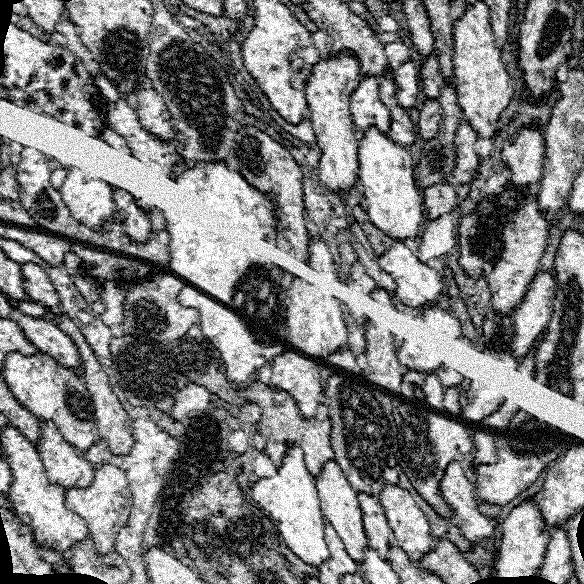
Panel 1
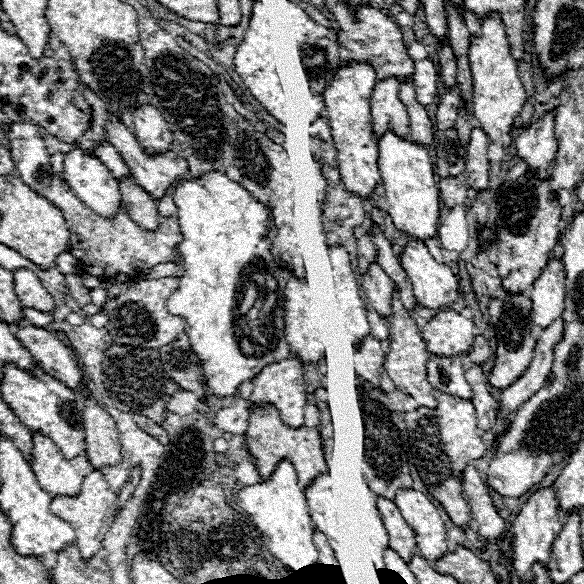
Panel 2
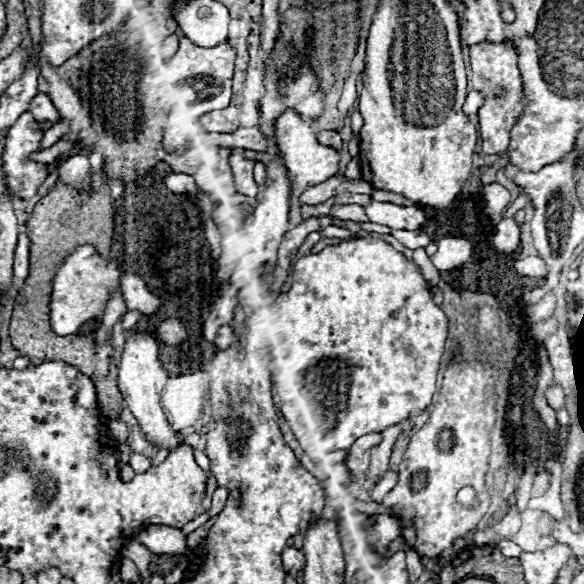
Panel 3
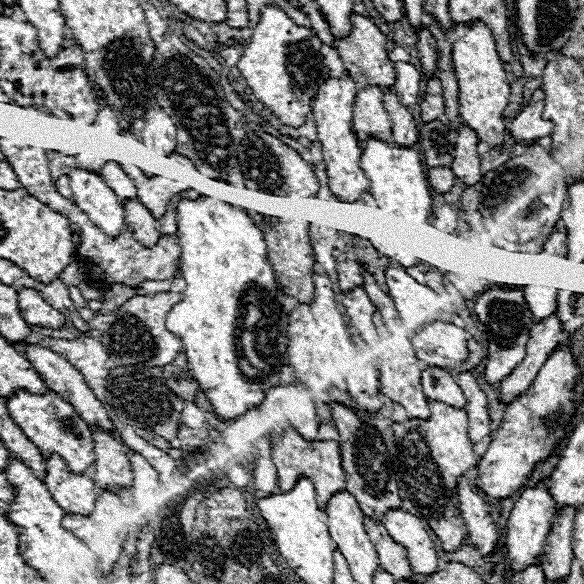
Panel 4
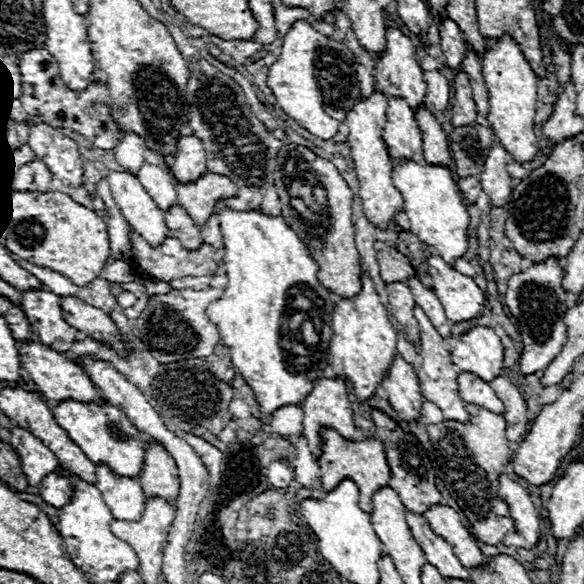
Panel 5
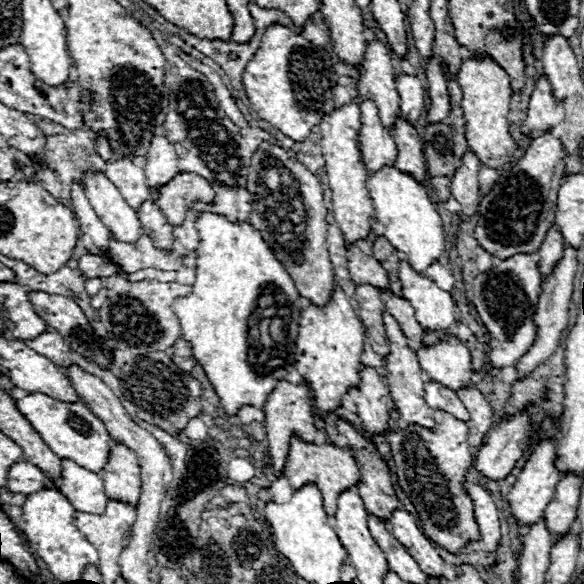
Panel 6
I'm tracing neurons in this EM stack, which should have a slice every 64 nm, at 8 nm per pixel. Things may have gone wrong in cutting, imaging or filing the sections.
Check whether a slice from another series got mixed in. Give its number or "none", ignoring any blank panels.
3

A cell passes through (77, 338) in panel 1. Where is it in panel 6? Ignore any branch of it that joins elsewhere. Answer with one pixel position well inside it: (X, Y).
(122, 478)

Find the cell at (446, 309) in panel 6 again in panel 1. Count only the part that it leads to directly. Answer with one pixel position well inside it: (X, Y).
(417, 285)

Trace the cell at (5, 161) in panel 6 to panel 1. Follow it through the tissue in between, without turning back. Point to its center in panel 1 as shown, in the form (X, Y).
(6, 186)

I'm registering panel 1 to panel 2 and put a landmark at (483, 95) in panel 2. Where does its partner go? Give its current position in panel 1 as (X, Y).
(470, 93)

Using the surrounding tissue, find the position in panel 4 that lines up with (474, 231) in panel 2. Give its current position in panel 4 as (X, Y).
(465, 219)

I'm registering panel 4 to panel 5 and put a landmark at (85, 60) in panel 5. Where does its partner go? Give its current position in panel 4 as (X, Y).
(59, 36)

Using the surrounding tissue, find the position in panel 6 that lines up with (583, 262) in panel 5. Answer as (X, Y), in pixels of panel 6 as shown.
(550, 266)

